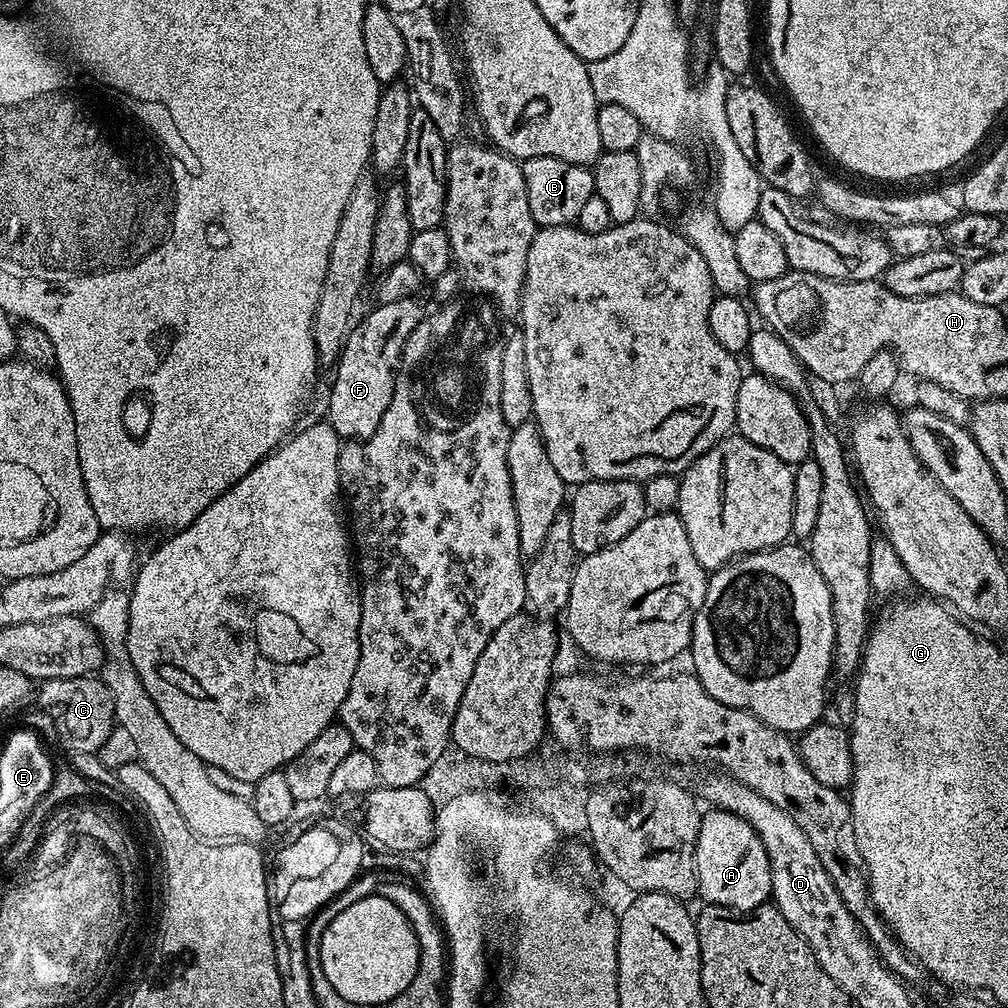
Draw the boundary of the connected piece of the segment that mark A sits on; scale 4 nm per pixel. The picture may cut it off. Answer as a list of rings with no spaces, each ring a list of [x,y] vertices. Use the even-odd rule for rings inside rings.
[[[708,810],[700,817],[698,842],[696,843],[696,886],[704,904],[717,904],[734,912],[752,912],[762,904],[769,903],[772,894],[770,862],[766,846],[745,820],[739,820],[733,812]]]

